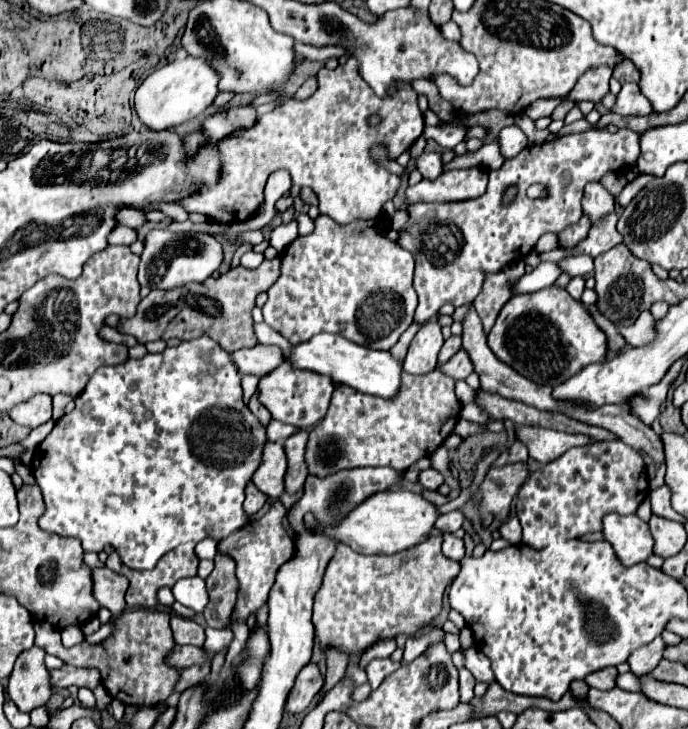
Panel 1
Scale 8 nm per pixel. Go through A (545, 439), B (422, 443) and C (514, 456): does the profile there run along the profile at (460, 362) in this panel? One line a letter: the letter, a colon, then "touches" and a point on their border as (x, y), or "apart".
A: apart
B: touches (446, 373)
C: apart

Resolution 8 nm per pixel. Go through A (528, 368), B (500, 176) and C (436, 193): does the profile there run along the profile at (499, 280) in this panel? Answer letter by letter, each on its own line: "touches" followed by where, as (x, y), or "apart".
A: touches (499, 312)
B: touches (492, 273)
C: apart

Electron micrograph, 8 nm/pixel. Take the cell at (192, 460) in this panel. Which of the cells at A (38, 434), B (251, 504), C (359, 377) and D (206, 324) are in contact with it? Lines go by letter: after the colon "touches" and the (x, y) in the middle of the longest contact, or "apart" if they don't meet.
A: touches (46, 435)
B: touches (245, 498)
C: apart
D: touches (210, 338)

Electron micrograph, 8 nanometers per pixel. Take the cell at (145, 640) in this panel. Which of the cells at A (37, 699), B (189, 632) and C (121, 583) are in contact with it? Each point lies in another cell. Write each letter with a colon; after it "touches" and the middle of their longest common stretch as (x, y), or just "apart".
A: touches (41, 648)
B: touches (171, 630)
C: touches (121, 613)

